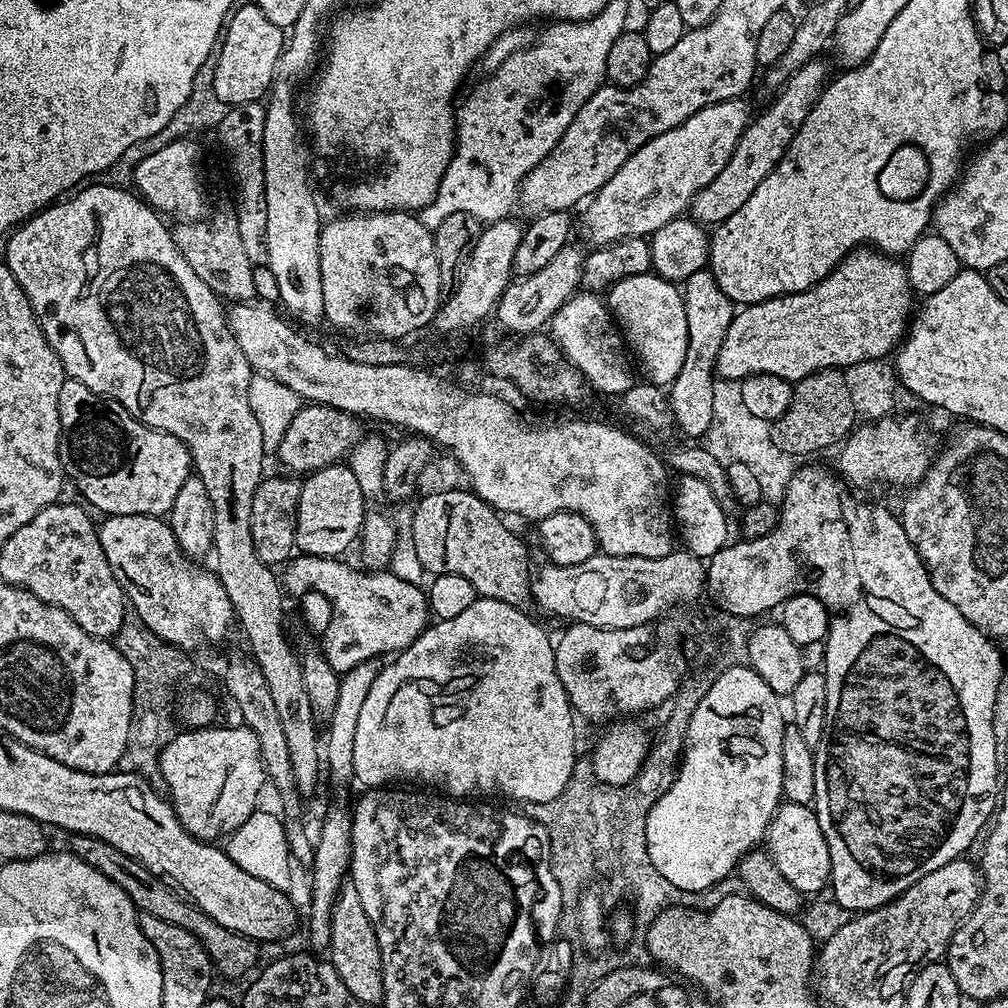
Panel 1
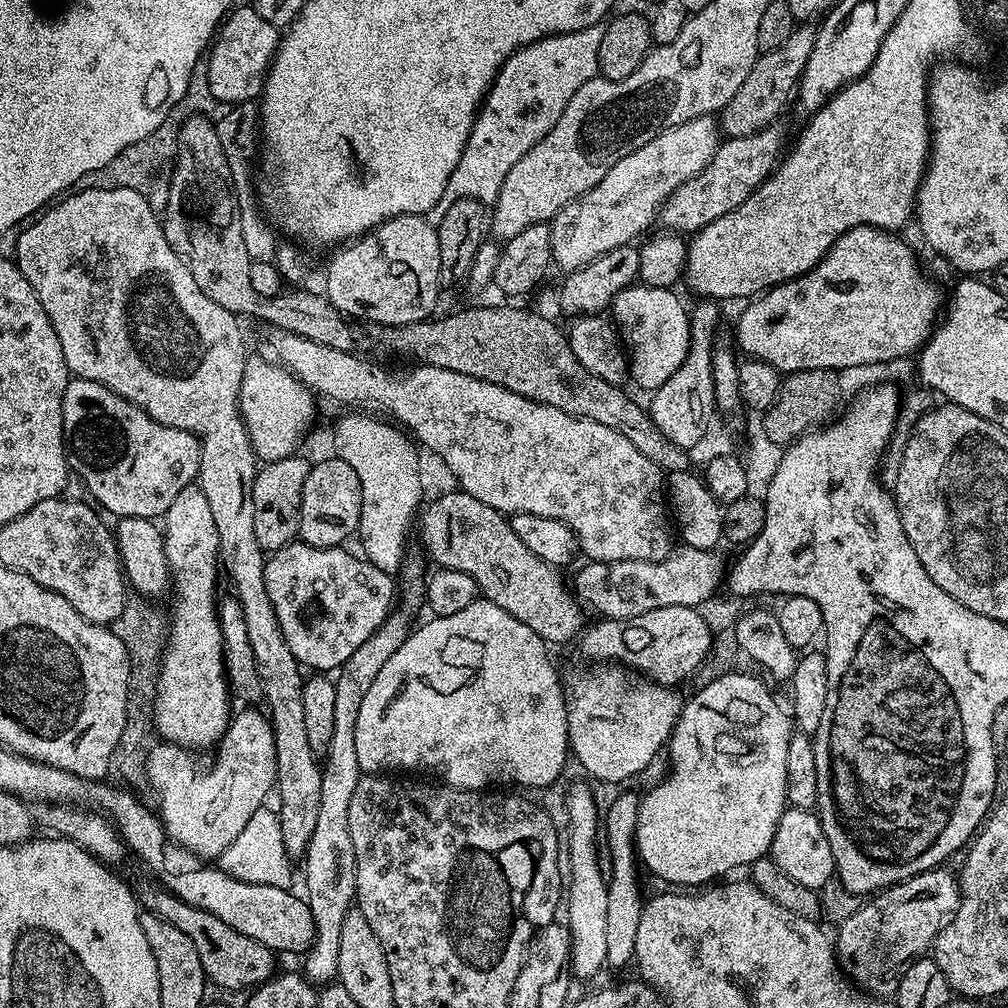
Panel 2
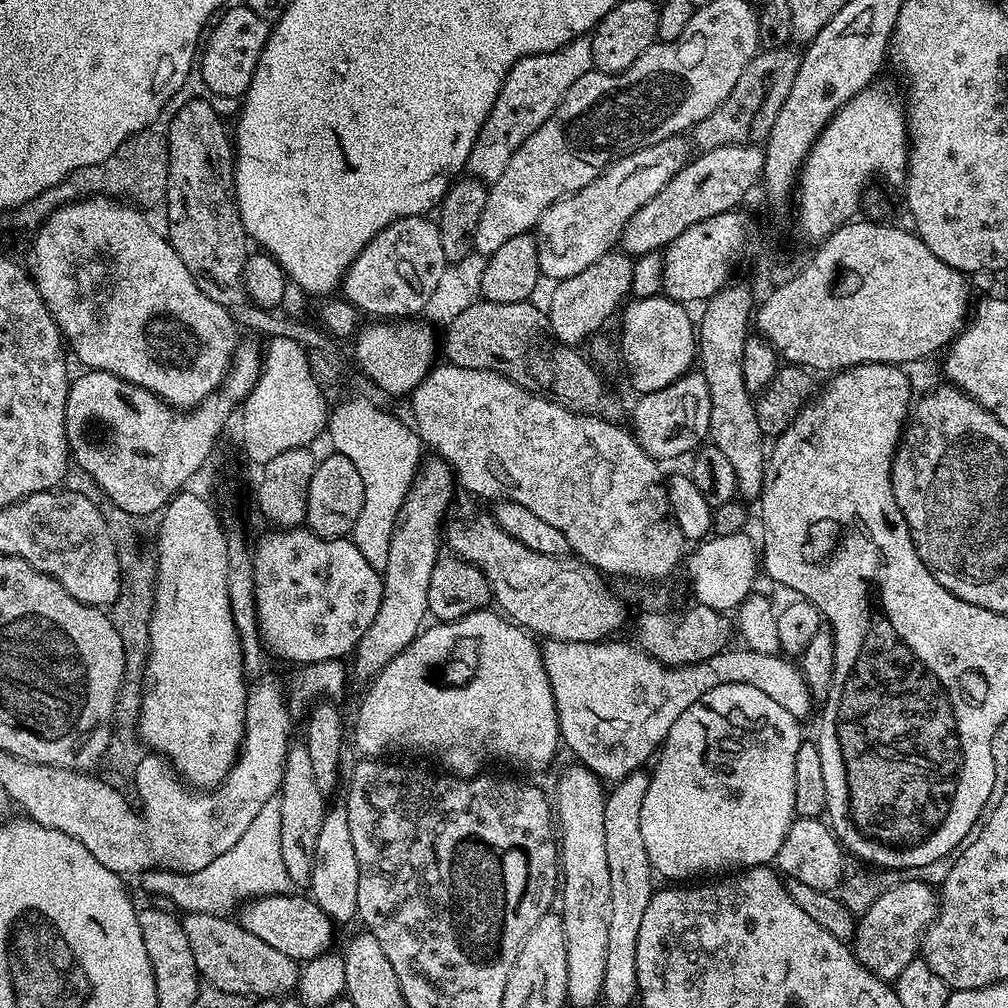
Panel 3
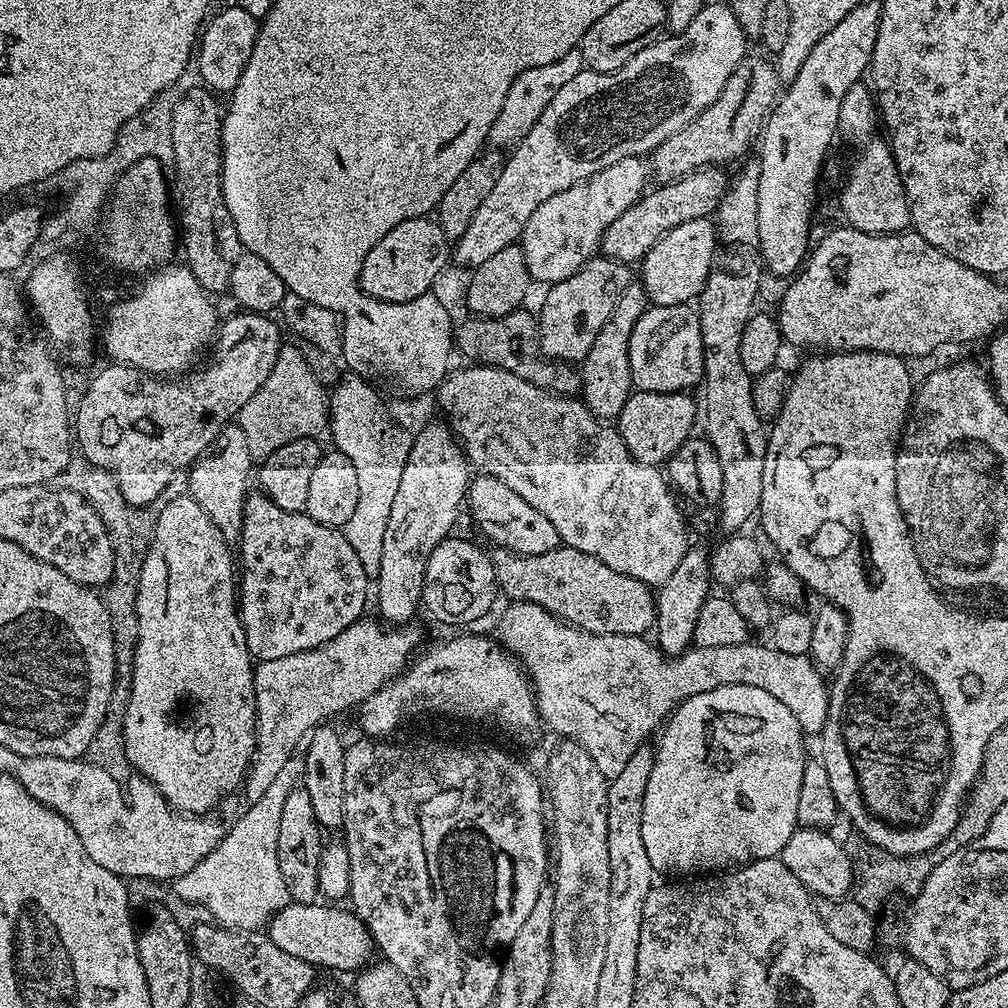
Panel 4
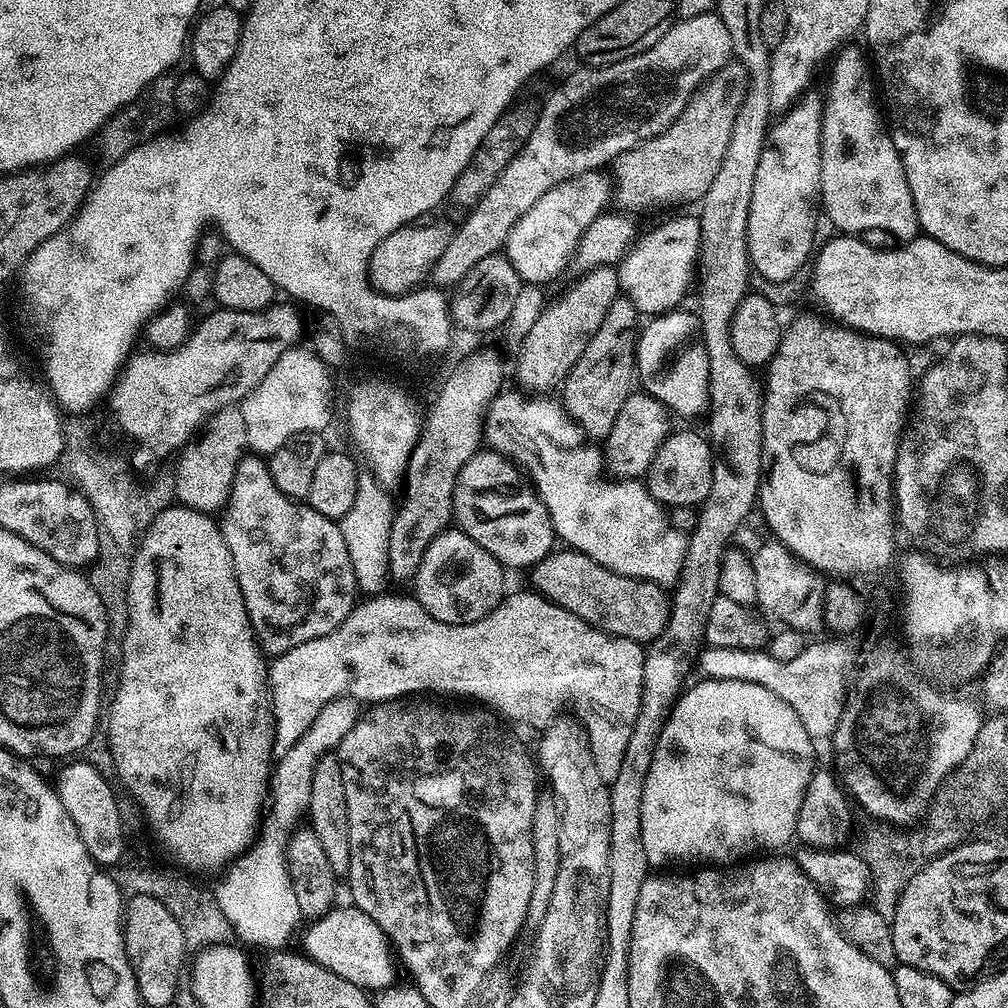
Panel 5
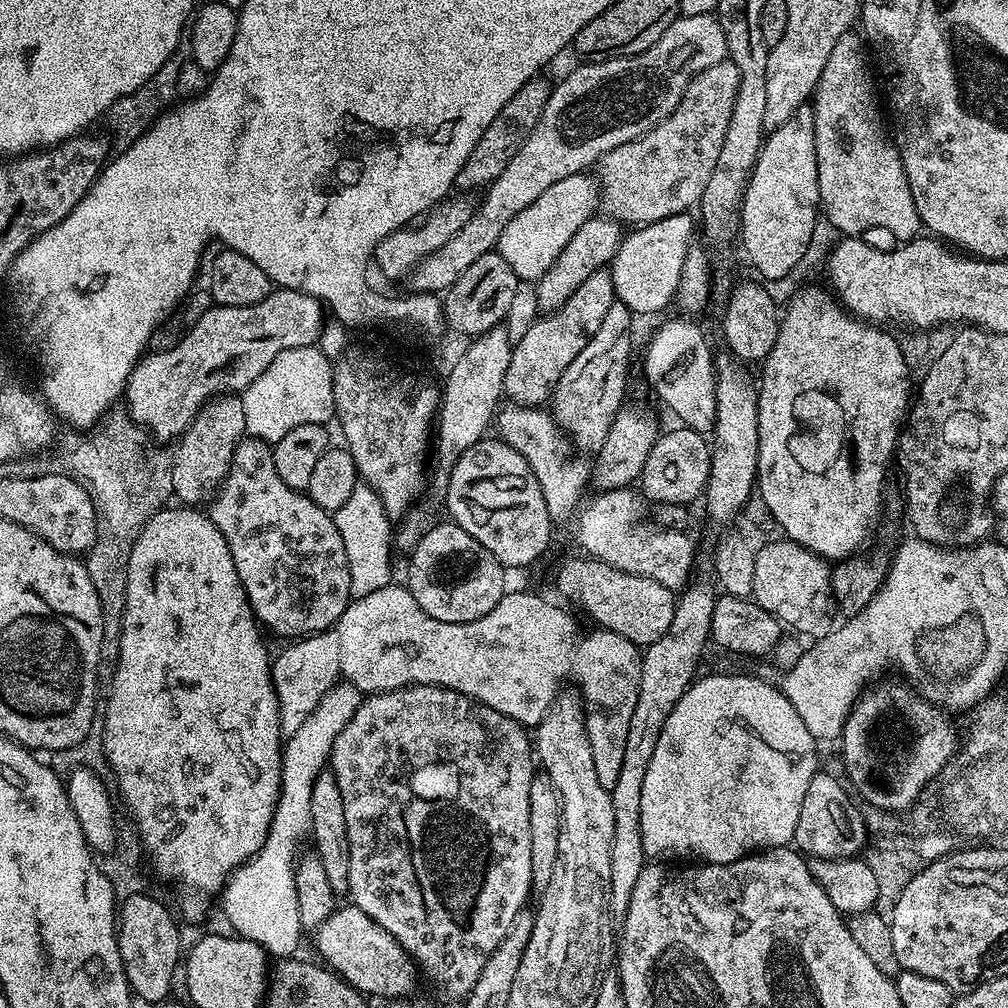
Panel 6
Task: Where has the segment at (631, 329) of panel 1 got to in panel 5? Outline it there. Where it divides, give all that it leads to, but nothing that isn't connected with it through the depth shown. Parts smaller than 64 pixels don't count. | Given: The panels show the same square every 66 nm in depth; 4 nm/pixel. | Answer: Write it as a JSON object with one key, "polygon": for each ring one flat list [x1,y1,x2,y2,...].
{"polygon":[[684,311,662,312,651,317,639,329,636,338,636,374,639,387,665,404,677,417,696,416,707,409,710,382,710,362,702,338,699,315,695,311]]}

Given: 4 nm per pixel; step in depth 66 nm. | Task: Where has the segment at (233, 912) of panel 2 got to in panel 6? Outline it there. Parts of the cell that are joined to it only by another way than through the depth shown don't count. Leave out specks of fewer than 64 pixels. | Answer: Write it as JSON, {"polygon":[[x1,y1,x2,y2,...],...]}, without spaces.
{"polygon":[[337,907,326,922,315,929,319,959,346,983,369,997,404,998,415,993,412,991,416,988,418,968,412,957,389,932,374,922,374,918,370,918,361,908,347,907]]}

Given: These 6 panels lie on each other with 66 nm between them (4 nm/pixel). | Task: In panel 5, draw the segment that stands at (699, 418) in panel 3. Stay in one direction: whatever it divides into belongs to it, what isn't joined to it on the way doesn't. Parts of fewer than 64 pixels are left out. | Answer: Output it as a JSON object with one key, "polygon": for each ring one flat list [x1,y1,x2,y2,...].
{"polygon":[[643,390,633,391,626,402,622,402,622,410,618,410,618,418,614,418,614,426,606,438,607,465,611,469,613,467,619,477,643,477,654,462,654,454,658,454,662,442,673,431,672,420,674,421,673,413,665,404]]}

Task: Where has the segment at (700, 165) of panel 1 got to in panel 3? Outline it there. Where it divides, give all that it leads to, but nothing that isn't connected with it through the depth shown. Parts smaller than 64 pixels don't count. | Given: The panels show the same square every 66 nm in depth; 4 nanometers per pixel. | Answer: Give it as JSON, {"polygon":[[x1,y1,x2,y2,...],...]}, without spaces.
{"polygon":[[677,134,668,140,621,156,619,160,609,164,598,178,594,178,590,186,578,190,573,196,567,196,554,202,554,206,550,206,546,214,542,214,542,218,536,223,534,229,541,277,548,279,549,276,552,282,574,278,574,274,582,274,586,266,598,262,598,258,613,251,619,245,620,235,626,222,630,222,630,218,634,218,636,211,646,206,646,202,650,202,650,198,654,198,654,194,658,194,658,190,662,190,662,186,666,186,666,182,670,182,670,178,674,178,674,174,678,174,681,168,688,163,690,159,689,141,687,139,684,141,684,139,683,135]]}

